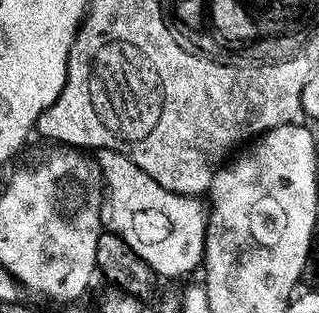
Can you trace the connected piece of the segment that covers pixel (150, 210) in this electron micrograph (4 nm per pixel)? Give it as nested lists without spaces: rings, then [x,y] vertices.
[[[102,149],[95,159],[107,187],[102,227],[110,234],[118,234],[160,277],[175,278],[198,269],[204,261],[208,222],[204,201],[195,196],[172,194],[118,150]]]

